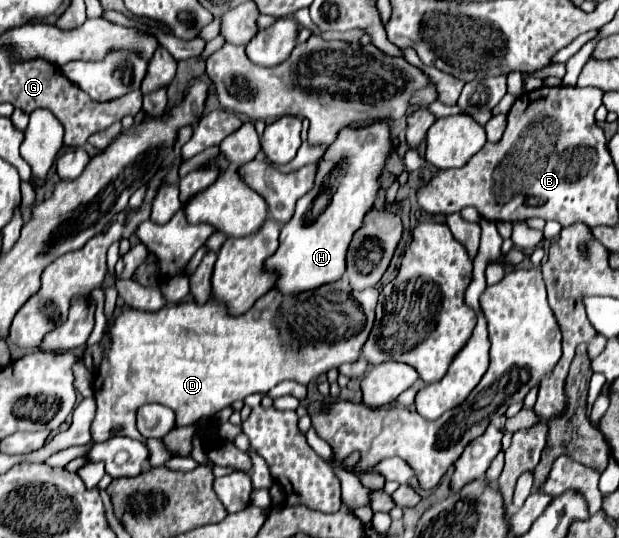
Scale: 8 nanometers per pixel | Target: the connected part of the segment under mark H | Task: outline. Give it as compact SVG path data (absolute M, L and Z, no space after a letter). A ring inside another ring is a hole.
M378 120L364 128L344 128L342 132L338 132L336 140L328 146L324 156L316 164L318 172L314 178L314 188L296 202L296 212L294 212L292 220L282 226L278 250L266 260L266 268L272 268L274 272L278 272L276 286L280 292L294 294L294 292L302 292L302 290L314 290L322 284L342 278L342 274L346 270L346 250L350 246L350 240L352 240L354 232L362 228L366 212L370 212L370 208L374 206L378 190L380 190L378 178L382 176L382 172L388 164L390 152L394 148L398 148L398 144L400 144L398 138L390 136L388 120Z

